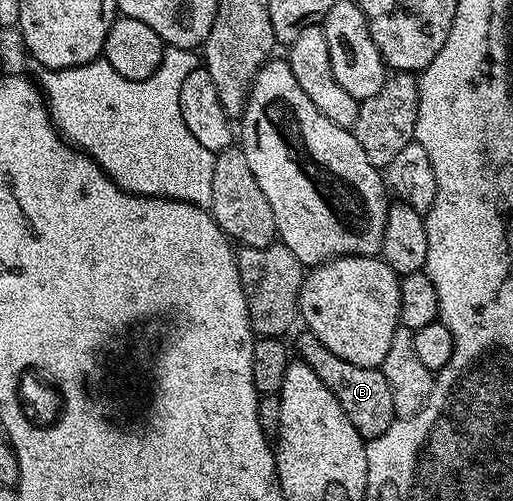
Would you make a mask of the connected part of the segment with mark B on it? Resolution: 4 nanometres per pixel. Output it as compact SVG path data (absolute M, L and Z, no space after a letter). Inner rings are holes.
M303 329L300 332L295 339L295 347L299 350L298 358L301 362L309 365L309 369L313 369L313 373L317 373L321 381L325 381L325 389L329 389L329 393L337 397L337 405L345 409L345 417L353 421L353 429L357 429L363 440L370 441L381 437L381 433L385 433L385 429L389 429L389 425L397 418L393 391L389 389L382 370L377 367L353 365L353 361L345 361L337 357L337 353L329 353L329 349L325 349L325 345L317 341L312 331Z

